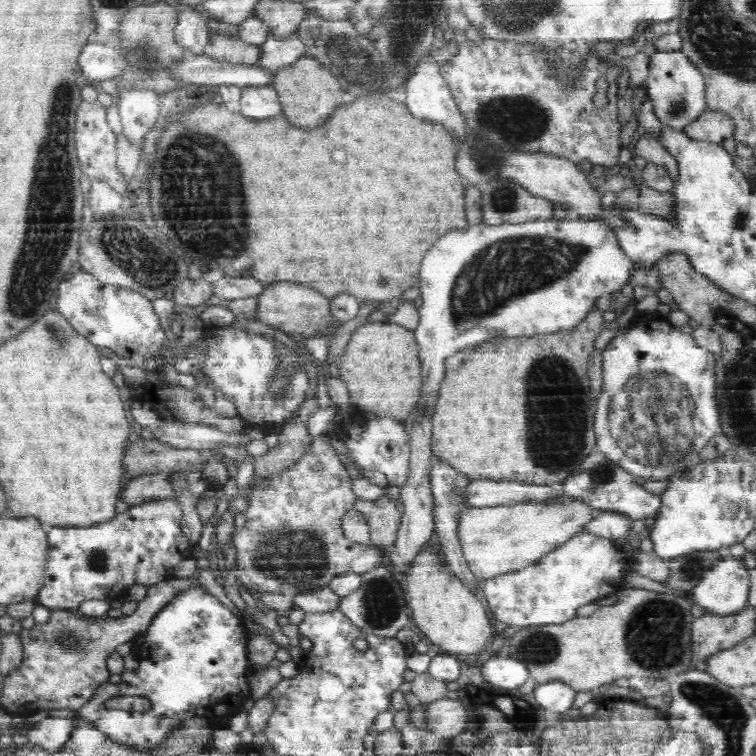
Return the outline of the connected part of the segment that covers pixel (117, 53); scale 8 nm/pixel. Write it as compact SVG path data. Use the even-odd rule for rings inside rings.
M93 41L82 47L78 59L85 79L90 81L116 81L128 68L126 57L122 57L122 49Z

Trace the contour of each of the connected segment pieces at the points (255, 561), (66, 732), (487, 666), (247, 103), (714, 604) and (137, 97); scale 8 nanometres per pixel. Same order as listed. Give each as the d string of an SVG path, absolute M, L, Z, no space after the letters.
M323 434L310 441L305 453L292 466L254 486L248 508L243 512L246 524L231 534L233 546L236 547L236 579L249 590L294 597L300 591L320 590L329 586L334 576L344 573L361 575L380 565L387 551L354 543L342 536L342 520L357 500L353 480L346 461L332 448L331 435Z
M48 716L24 732L30 744L54 752L66 746L74 727L75 720Z
M508 654L483 657L479 663L482 675L490 685L511 689L518 688L532 679L526 665Z
M272 85L241 87L240 112L251 119L267 119L281 115L279 96Z
M726 553L720 562L714 563L707 571L701 573L691 593L694 602L704 607L706 613L718 614L719 617L733 617L748 606L750 590L749 569L742 559L736 559Z
M120 89L117 92L123 136L142 148L145 136L159 117L162 98L152 90Z

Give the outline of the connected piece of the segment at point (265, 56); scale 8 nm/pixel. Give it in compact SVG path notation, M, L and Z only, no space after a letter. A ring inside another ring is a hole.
M297 33L284 39L270 34L260 47L261 55L257 64L262 66L264 71L270 71L272 75L294 64L300 57L306 56L307 50Z

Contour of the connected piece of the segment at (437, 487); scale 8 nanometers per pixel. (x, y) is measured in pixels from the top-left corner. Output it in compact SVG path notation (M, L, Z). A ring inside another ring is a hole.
M440 460L434 461L430 469L430 487L432 487L432 497L434 497L432 519L434 519L434 531L436 532L438 543L442 543L442 557L446 559L446 565L450 567L452 574L457 575L466 586L472 586L473 590L477 590L478 594L482 594L482 602L486 604L482 591L484 580L479 579L470 571L458 538L459 515L470 508L467 502L463 500L469 484L471 484L471 479L467 474L452 468L448 463L442 463Z

